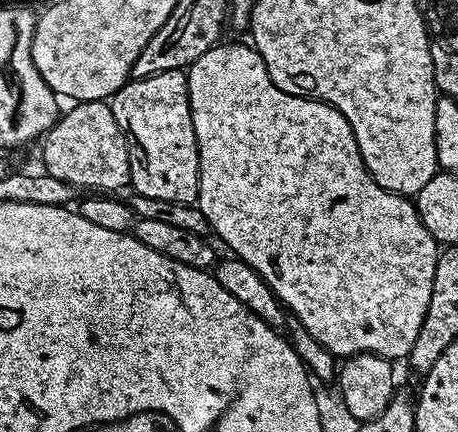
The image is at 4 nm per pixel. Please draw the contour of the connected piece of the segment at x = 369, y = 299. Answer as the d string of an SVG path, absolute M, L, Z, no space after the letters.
M220 43L213 46L201 59L197 59L186 70L187 94L191 104L193 131L197 135L199 148L199 200L197 206L204 213L210 225L210 232L219 236L228 245L230 252L240 257L269 288L275 292L280 305L294 320L300 321L336 359L346 359L358 353L372 353L388 359L406 358L411 352L413 342L417 339L417 331L421 331L421 323L425 323L425 311L429 311L429 295L433 295L433 275L437 271L441 246L429 235L429 227L421 223L421 215L415 210L412 198L404 197L381 187L371 177L371 172L359 154L357 139L351 130L351 124L331 105L310 97L298 97L292 93L281 91L277 83L269 75L265 67L265 59L250 43L244 45L226 45Z

